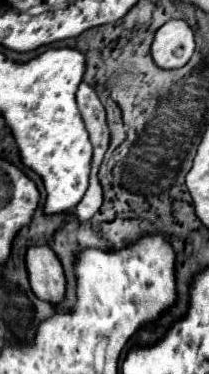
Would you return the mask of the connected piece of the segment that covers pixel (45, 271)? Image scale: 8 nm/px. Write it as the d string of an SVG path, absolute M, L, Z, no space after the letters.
M48 245L30 247L26 267L34 295L48 303L62 303L66 297L66 275L62 263Z

